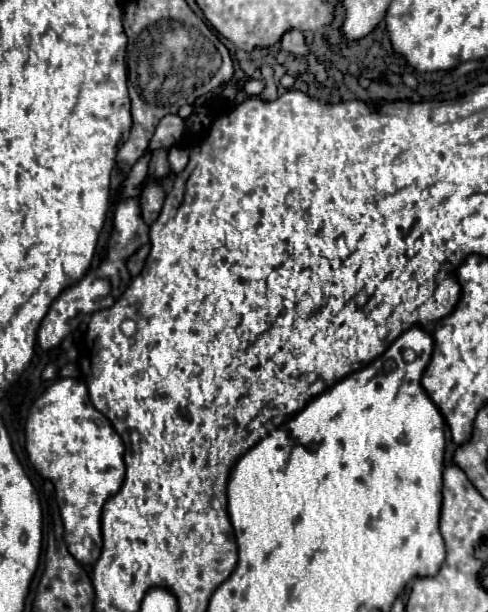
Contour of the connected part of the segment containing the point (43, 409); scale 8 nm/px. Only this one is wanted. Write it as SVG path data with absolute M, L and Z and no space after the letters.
M57 379L31 407L27 425L27 453L35 469L51 479L65 529L67 551L81 565L93 565L99 559L101 539L101 509L113 497L125 477L123 451L125 445L105 415L89 401L89 393L79 379Z

